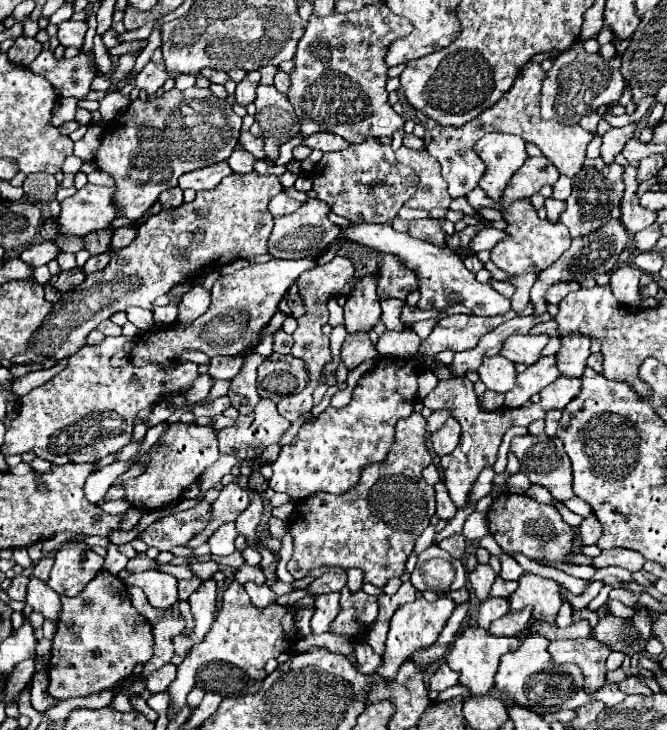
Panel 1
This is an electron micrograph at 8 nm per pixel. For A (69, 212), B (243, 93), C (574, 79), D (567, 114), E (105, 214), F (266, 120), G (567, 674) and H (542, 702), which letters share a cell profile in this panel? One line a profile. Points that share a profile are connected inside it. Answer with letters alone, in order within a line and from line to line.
A E
B
C D
F
G H

